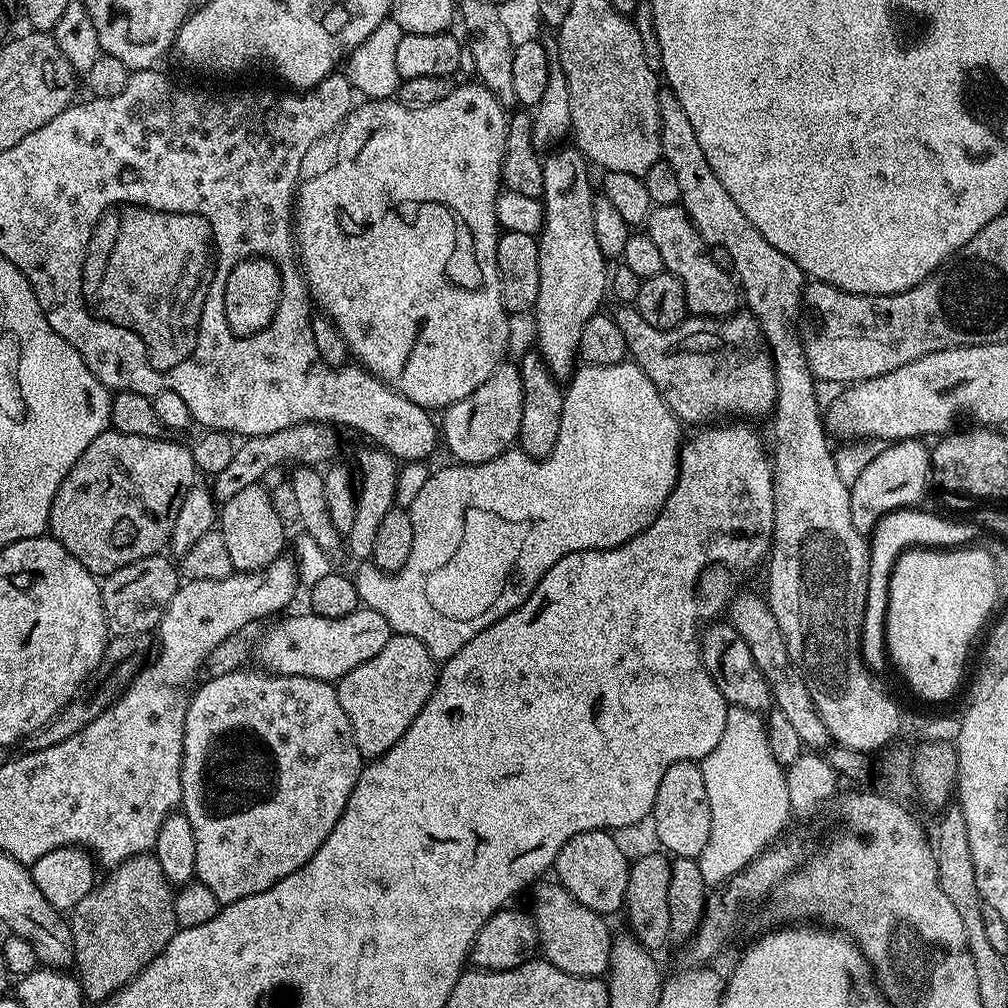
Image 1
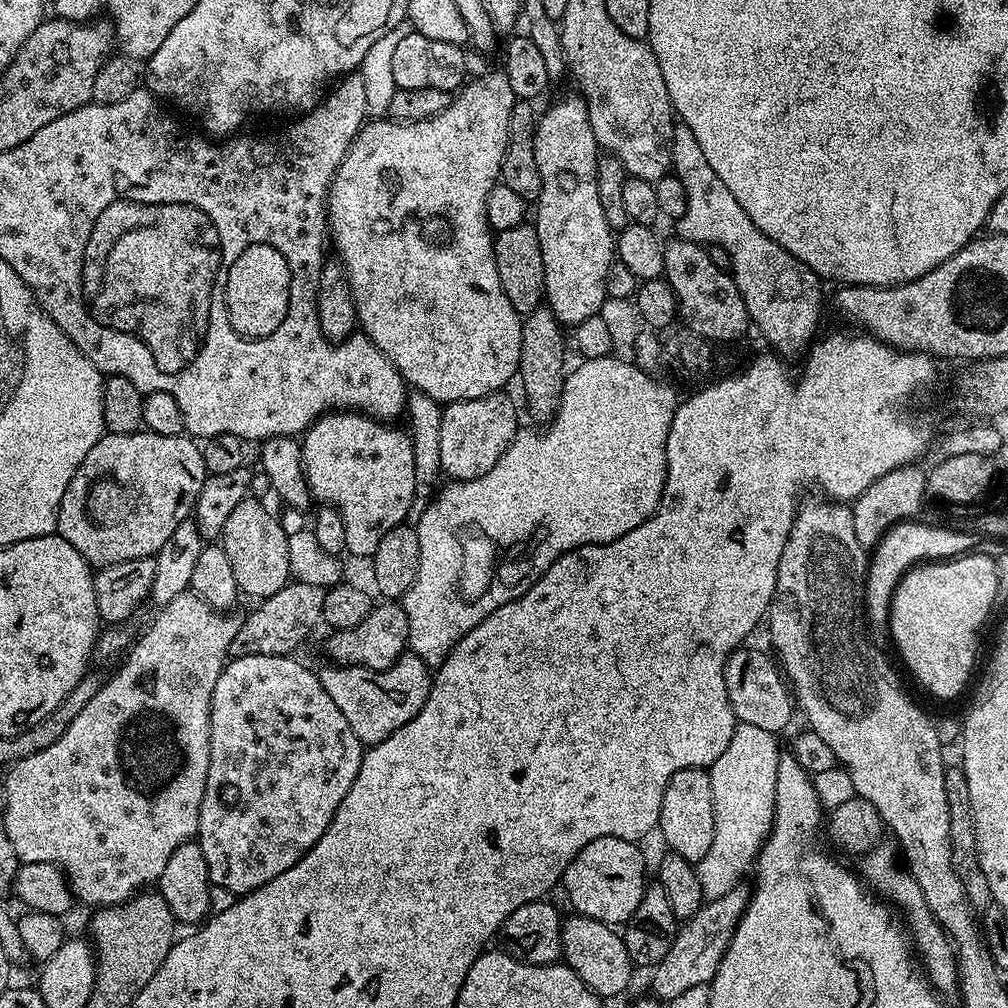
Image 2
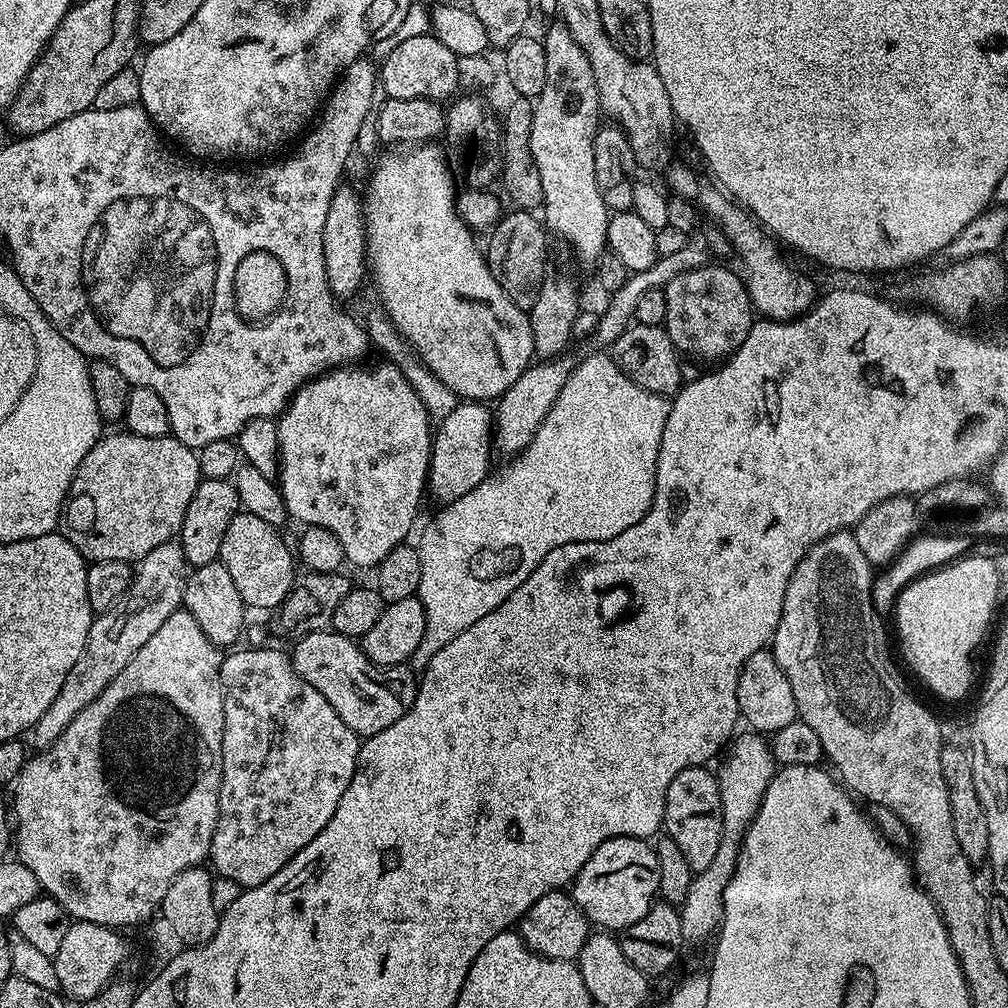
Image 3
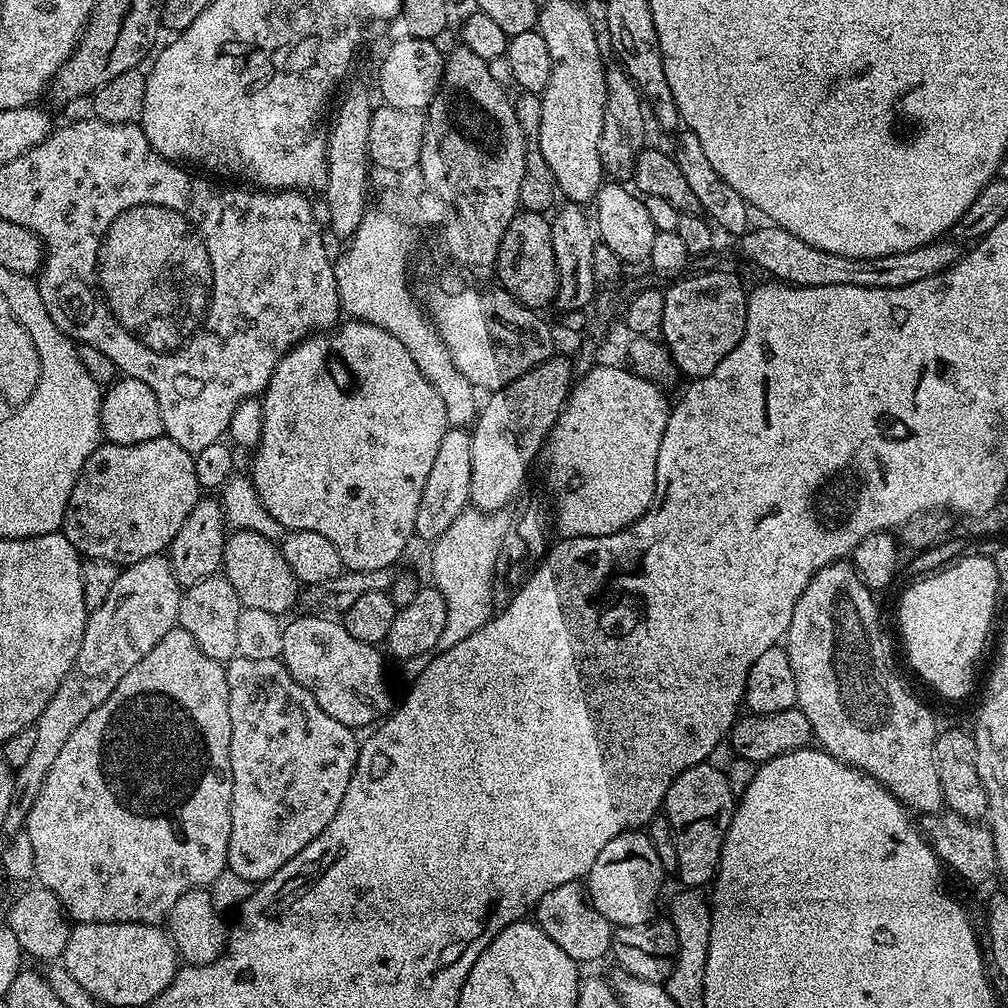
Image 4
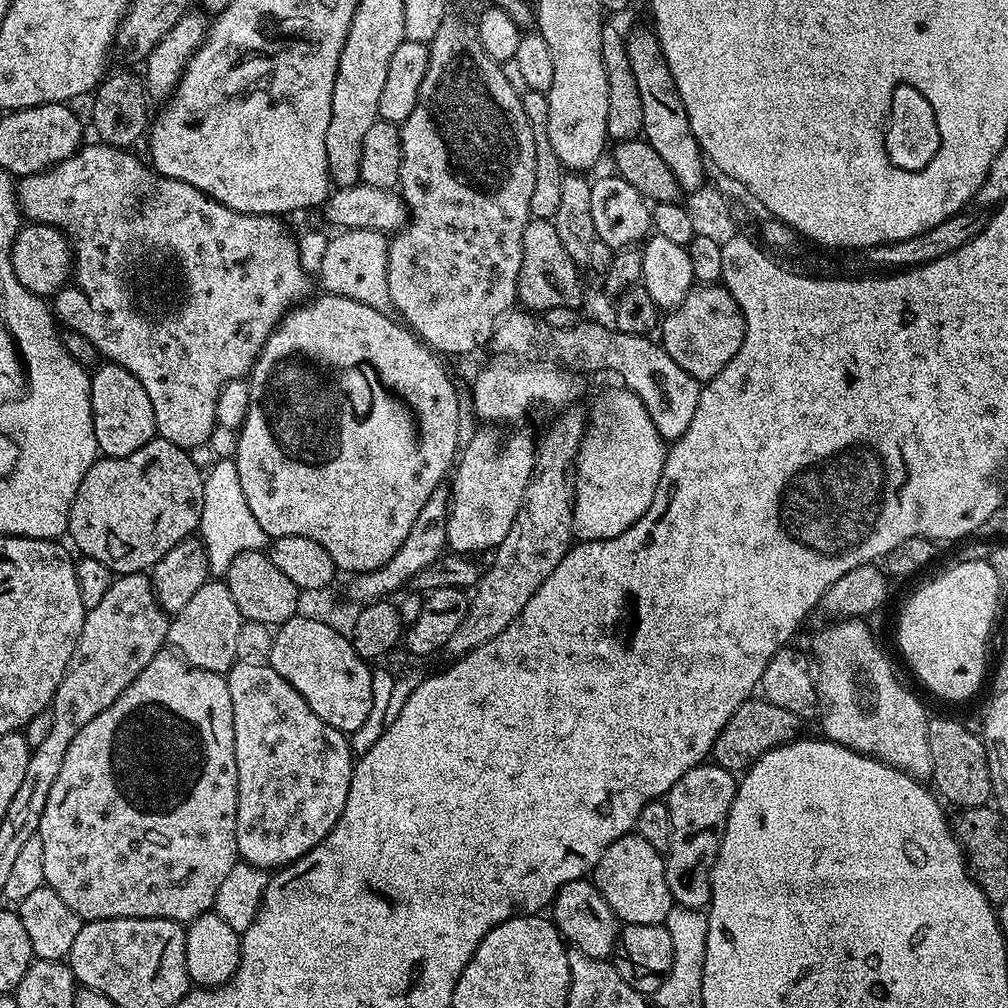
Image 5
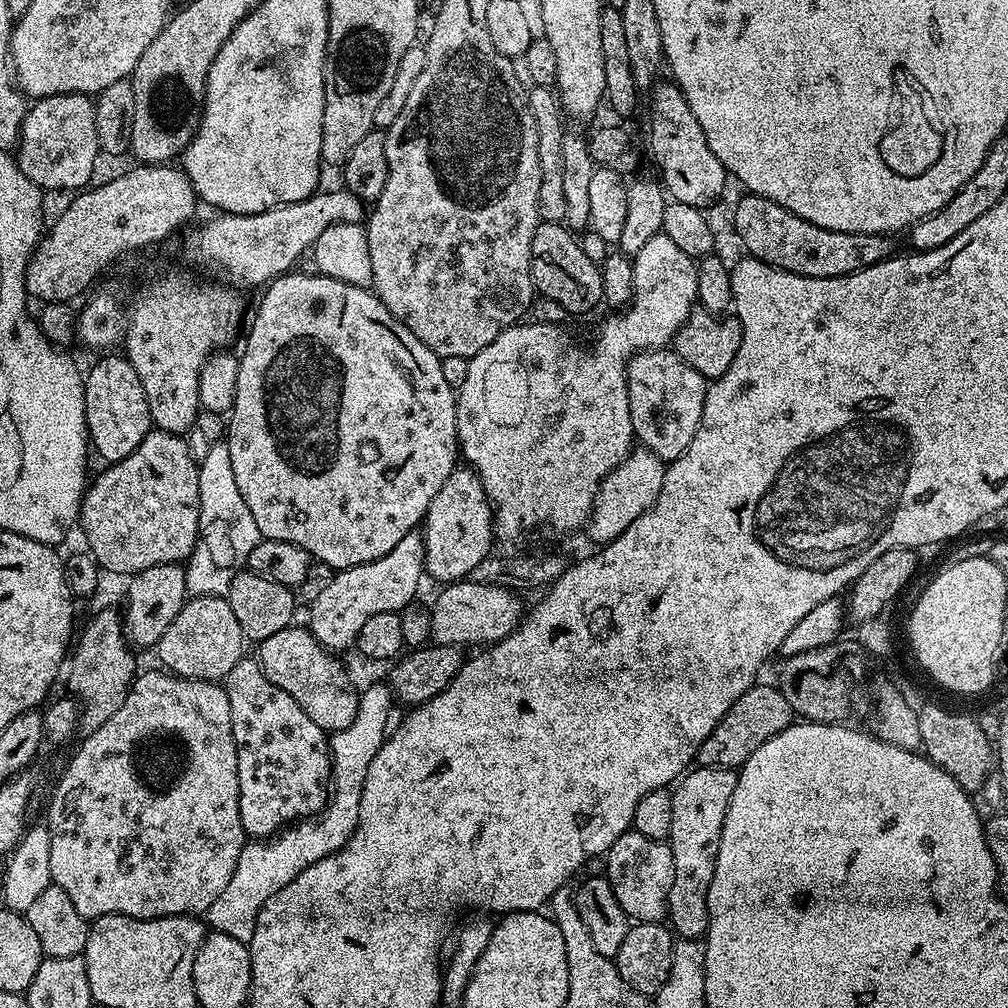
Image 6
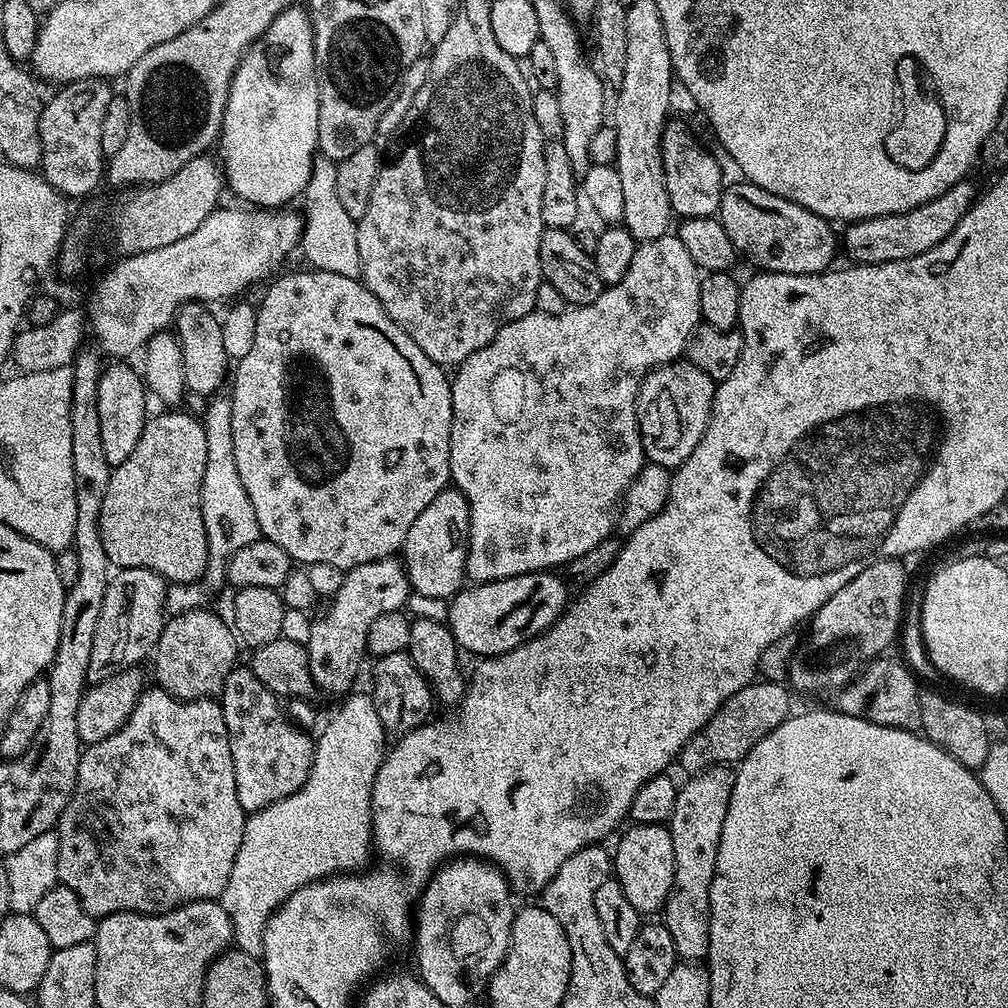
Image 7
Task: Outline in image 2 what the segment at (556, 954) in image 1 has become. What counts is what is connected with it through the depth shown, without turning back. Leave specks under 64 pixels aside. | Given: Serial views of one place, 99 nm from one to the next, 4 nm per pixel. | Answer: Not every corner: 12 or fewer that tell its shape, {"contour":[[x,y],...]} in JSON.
{"contour":[[572,914],[562,960],[601,998],[628,988],[634,965],[613,925]]}

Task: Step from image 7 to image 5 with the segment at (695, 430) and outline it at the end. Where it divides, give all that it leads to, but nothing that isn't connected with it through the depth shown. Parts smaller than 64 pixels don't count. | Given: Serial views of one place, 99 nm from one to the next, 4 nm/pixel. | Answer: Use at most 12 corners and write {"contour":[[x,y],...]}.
{"contour":[[531,311],[497,324],[497,353],[609,368],[665,442],[690,426],[701,381],[651,335]]}

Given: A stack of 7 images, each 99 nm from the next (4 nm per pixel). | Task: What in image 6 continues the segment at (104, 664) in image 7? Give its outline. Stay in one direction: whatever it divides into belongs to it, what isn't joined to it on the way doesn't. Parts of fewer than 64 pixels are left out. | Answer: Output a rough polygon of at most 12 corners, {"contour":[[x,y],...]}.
{"contour":[[180,564],[135,573],[126,636],[151,649],[189,599]]}

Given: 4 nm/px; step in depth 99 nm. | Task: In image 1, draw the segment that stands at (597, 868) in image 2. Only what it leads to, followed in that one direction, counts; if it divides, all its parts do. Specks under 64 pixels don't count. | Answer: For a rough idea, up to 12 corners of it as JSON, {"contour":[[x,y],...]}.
{"contour":[[608,830],[574,834],[555,879],[600,916],[621,911],[630,867]]}

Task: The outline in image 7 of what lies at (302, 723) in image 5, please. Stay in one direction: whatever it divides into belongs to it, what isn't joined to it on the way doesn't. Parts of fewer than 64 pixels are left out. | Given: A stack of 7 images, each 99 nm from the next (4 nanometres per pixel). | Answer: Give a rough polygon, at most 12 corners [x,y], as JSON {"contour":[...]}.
{"contour":[[251,667],[224,679],[245,813],[297,792],[316,745]]}

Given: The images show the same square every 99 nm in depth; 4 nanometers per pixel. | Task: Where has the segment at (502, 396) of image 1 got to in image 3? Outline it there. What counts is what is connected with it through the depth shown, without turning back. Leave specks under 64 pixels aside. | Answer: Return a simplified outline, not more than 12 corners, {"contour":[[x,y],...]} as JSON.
{"contour":[[460,402],[439,421],[427,487],[441,505],[488,479],[494,416]]}

